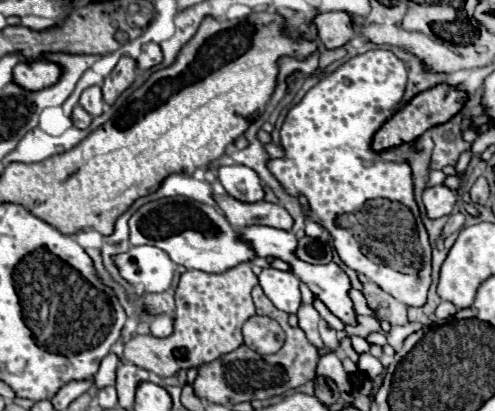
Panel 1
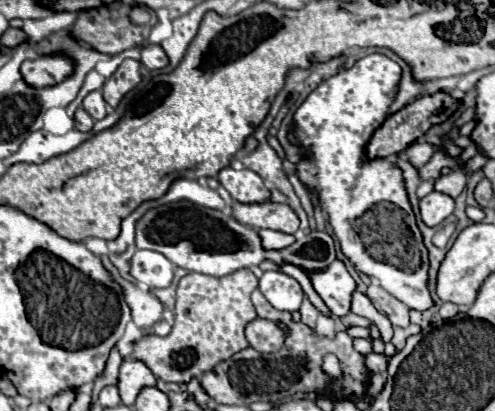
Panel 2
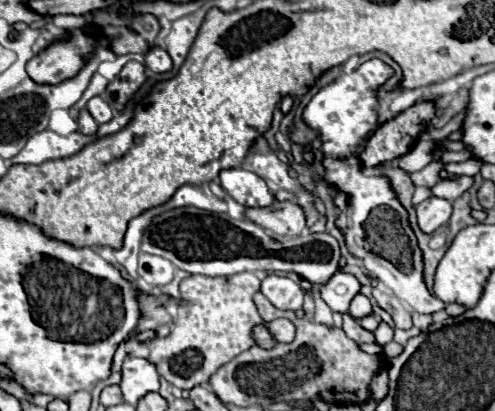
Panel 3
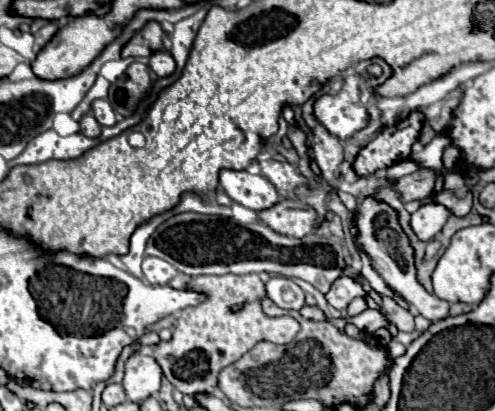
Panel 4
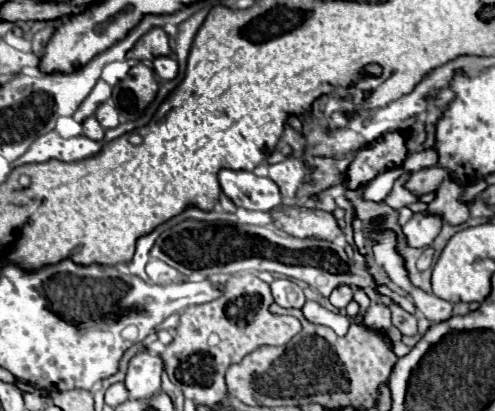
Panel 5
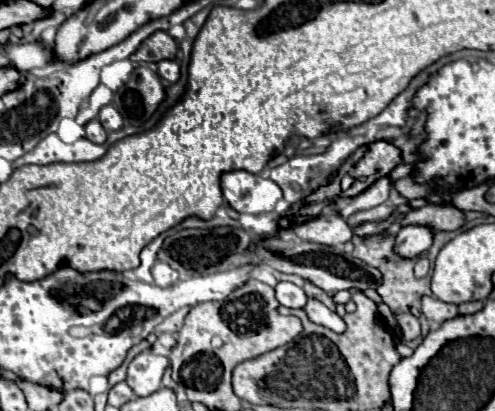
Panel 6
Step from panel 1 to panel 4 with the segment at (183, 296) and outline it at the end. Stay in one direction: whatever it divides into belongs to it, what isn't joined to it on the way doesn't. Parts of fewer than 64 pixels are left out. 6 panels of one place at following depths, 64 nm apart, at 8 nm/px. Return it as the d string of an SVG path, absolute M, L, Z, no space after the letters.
M258 274L196 276L186 284L186 288L204 294L206 300L198 306L180 310L172 338L166 342L160 340L152 354L168 382L172 382L182 394L212 394L216 390L216 376L222 368L236 362L244 352L262 340L272 344L290 344L300 330L300 324L290 316L268 318L262 312L260 300L266 296L266 292Z

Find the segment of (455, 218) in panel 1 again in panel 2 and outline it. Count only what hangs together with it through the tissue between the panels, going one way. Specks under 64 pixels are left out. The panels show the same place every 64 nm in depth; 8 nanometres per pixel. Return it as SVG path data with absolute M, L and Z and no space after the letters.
M456 220L444 224L444 226L434 234L434 244L436 244L438 248L446 248L446 242L448 242L448 238L452 236L454 228L456 228Z

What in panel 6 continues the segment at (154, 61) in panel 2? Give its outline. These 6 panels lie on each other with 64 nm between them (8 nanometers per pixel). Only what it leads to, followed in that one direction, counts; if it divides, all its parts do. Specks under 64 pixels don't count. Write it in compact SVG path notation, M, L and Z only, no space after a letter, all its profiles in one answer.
M160 60L158 62L158 74L160 78L164 78L166 82L176 82L180 78L180 68L174 60Z

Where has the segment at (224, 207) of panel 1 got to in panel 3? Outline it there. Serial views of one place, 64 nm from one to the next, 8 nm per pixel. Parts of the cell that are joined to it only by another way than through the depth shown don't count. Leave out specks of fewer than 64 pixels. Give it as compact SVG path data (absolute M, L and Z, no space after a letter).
M274 202L266 208L246 208L244 218L268 228L276 236L298 236L306 228L304 212L294 202Z

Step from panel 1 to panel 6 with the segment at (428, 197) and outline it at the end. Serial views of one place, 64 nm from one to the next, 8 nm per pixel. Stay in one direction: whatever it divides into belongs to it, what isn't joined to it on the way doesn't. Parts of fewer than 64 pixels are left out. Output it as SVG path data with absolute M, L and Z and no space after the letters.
M408 224L398 232L396 238L396 252L404 258L414 258L426 252L432 244L434 230L422 224Z

